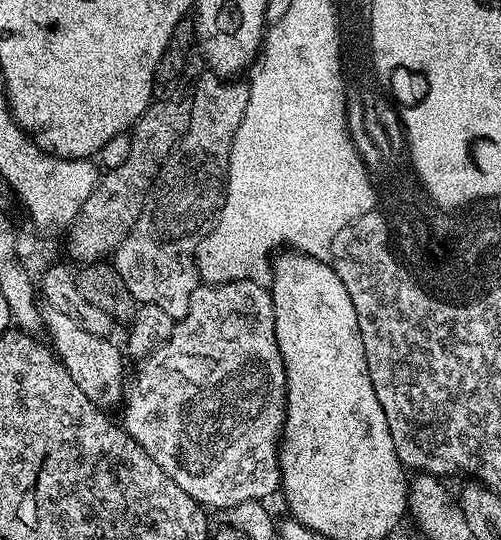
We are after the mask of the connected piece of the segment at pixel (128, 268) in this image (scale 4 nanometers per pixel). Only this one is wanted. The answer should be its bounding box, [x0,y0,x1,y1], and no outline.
[111,73,249,321]

